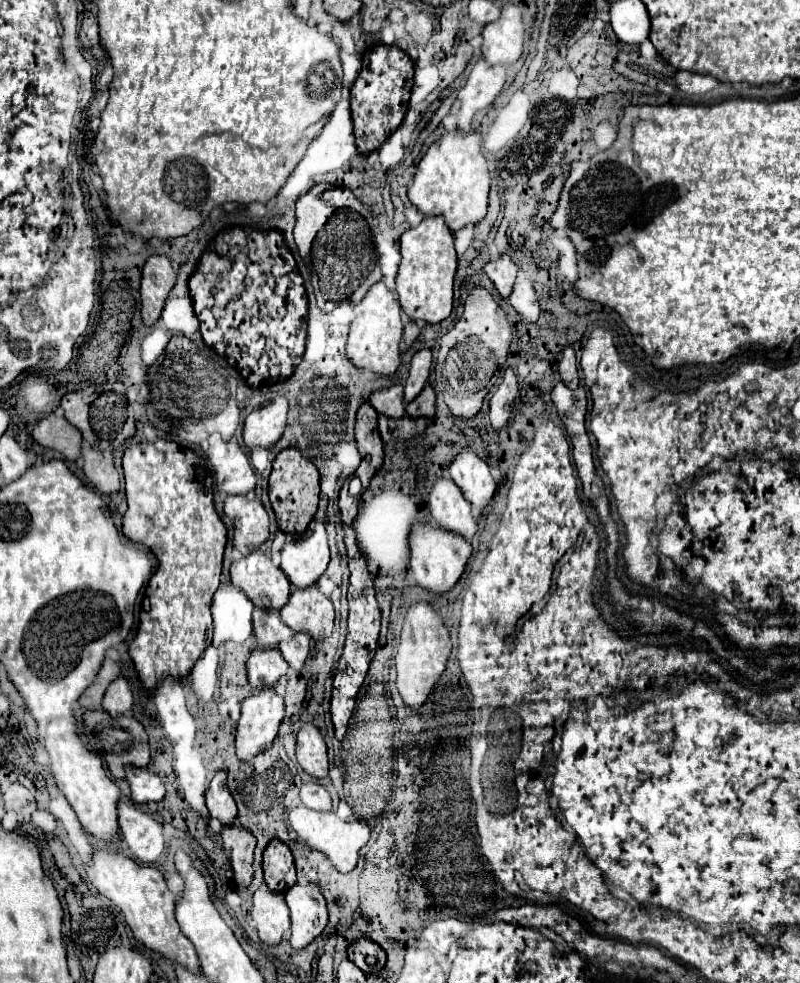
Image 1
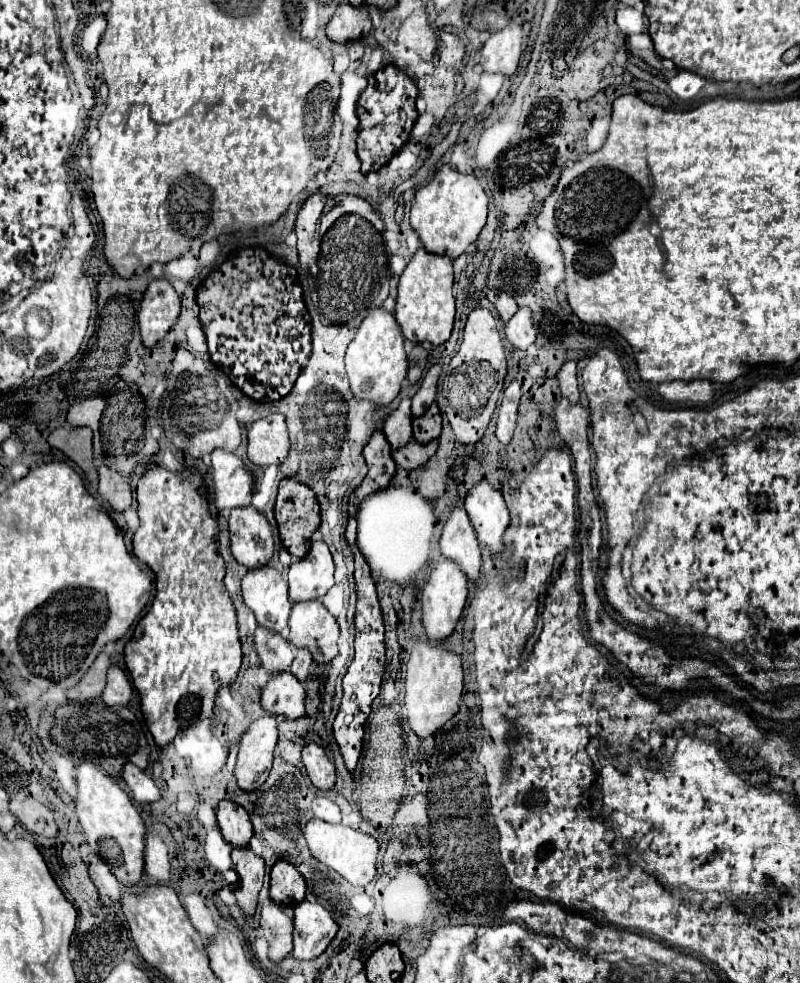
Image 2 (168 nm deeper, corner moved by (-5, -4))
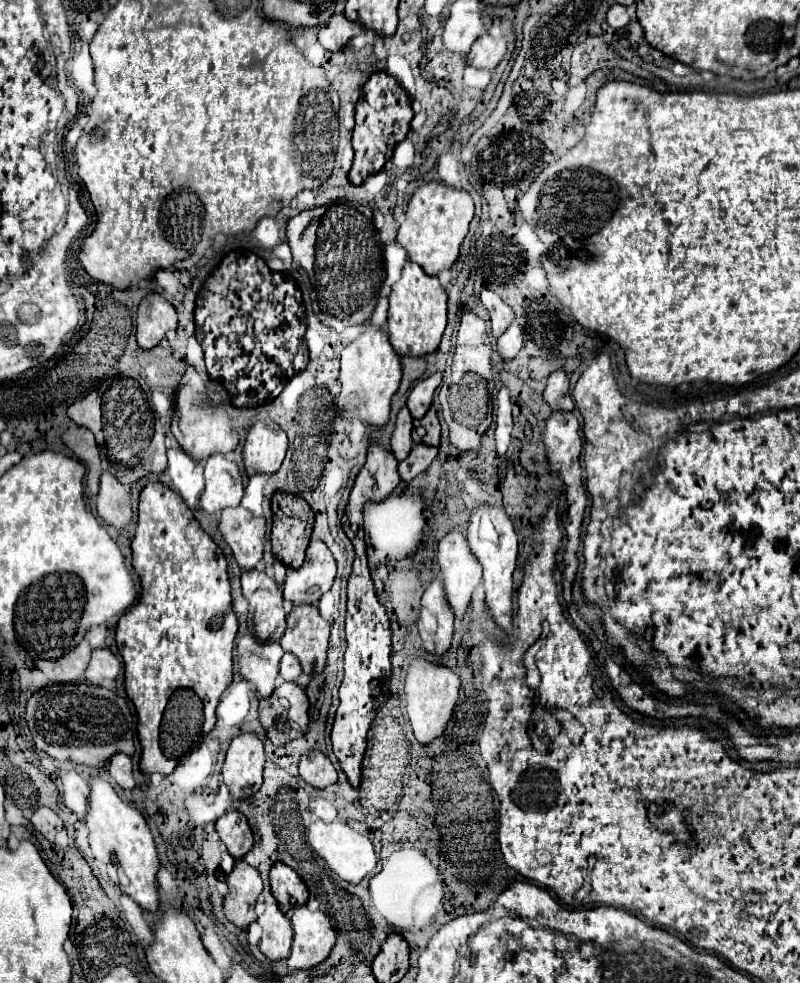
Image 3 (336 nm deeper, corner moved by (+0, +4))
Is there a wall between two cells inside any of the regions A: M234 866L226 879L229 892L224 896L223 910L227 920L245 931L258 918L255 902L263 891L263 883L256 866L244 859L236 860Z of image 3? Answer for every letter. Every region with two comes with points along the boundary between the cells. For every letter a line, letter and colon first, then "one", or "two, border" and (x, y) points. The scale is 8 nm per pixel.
A: one

